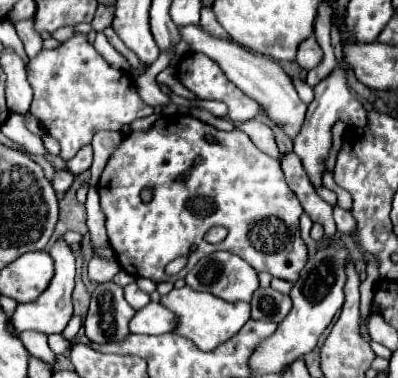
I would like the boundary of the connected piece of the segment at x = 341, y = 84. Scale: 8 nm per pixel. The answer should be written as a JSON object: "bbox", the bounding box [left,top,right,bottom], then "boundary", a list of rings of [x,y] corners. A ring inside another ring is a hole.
{"bbox":[293,56,367,188],"boundary":[[[341,56],[341,60],[337,62],[337,68],[315,86],[315,100],[307,108],[307,120],[303,122],[299,136],[295,136],[295,140],[293,140],[295,154],[301,158],[301,164],[315,188],[323,186],[321,176],[325,172],[325,160],[329,158],[329,152],[333,146],[333,138],[331,138],[333,124],[339,120],[349,126],[365,126],[367,124],[363,106],[351,96],[351,92],[347,88],[347,68],[349,68],[349,64]]]}

